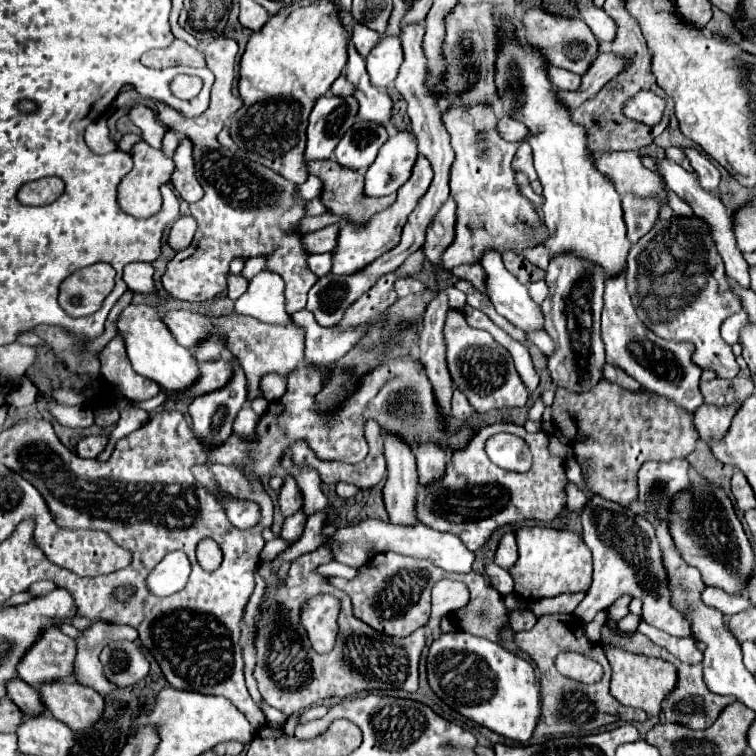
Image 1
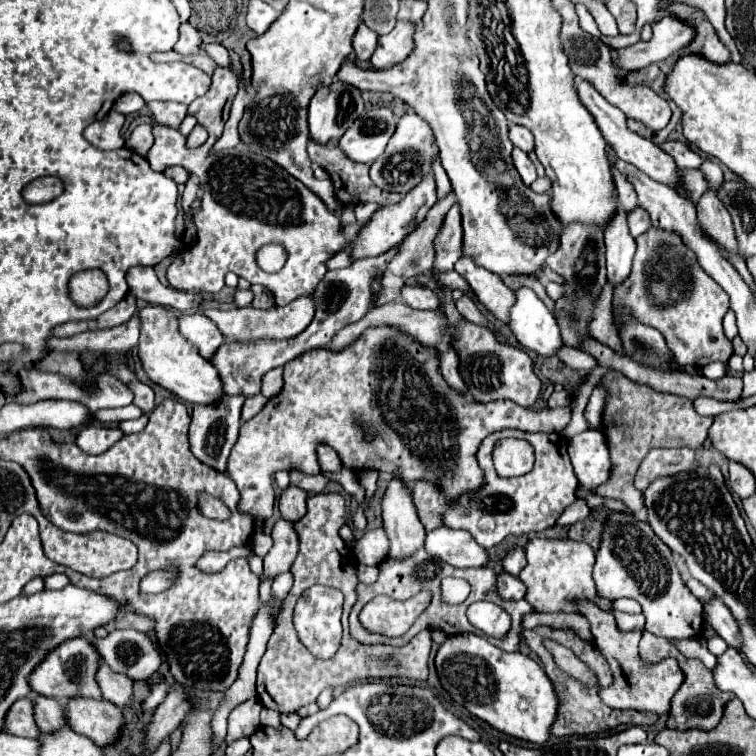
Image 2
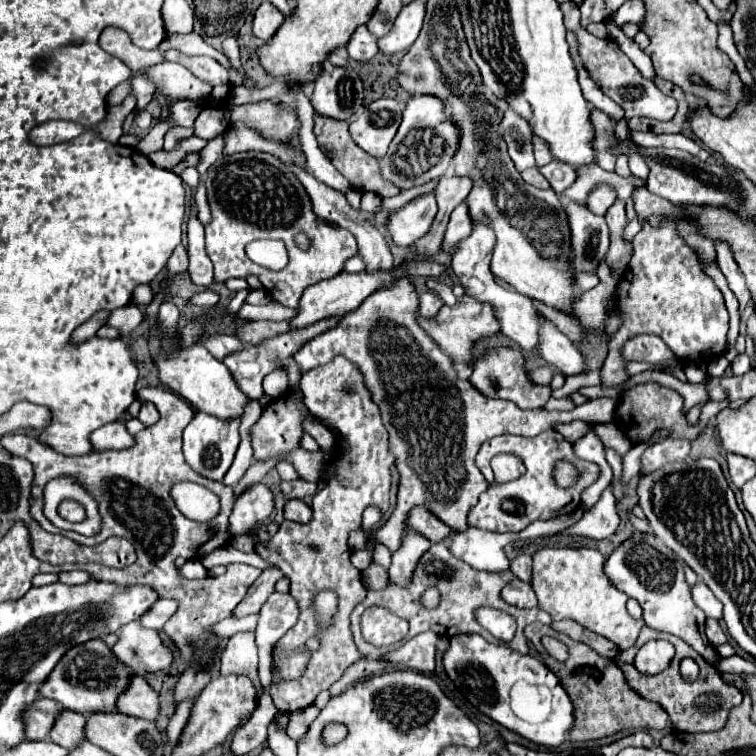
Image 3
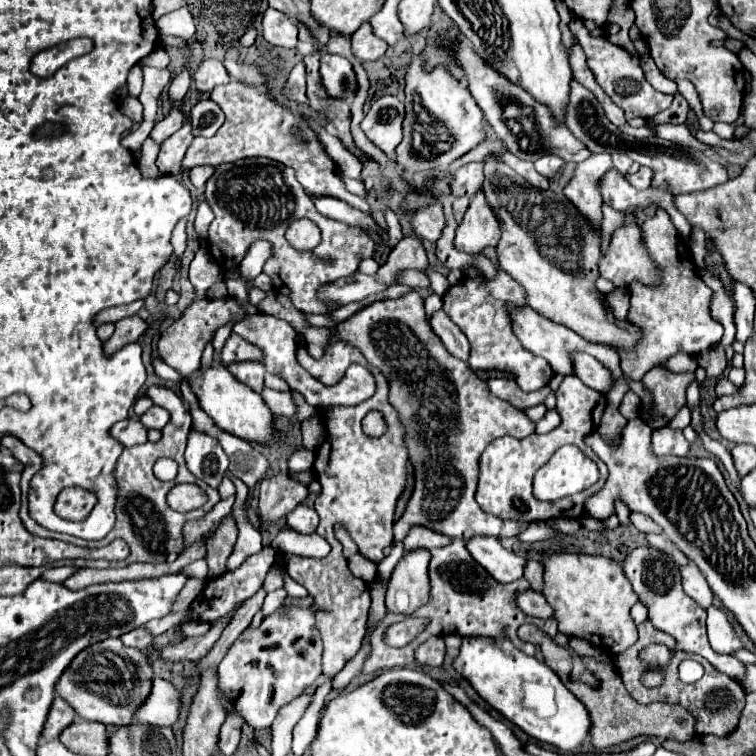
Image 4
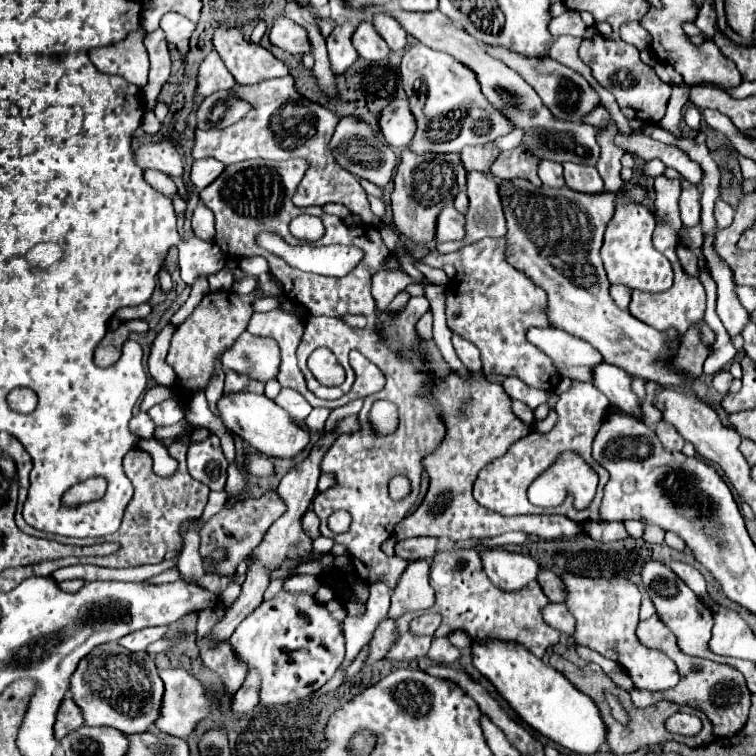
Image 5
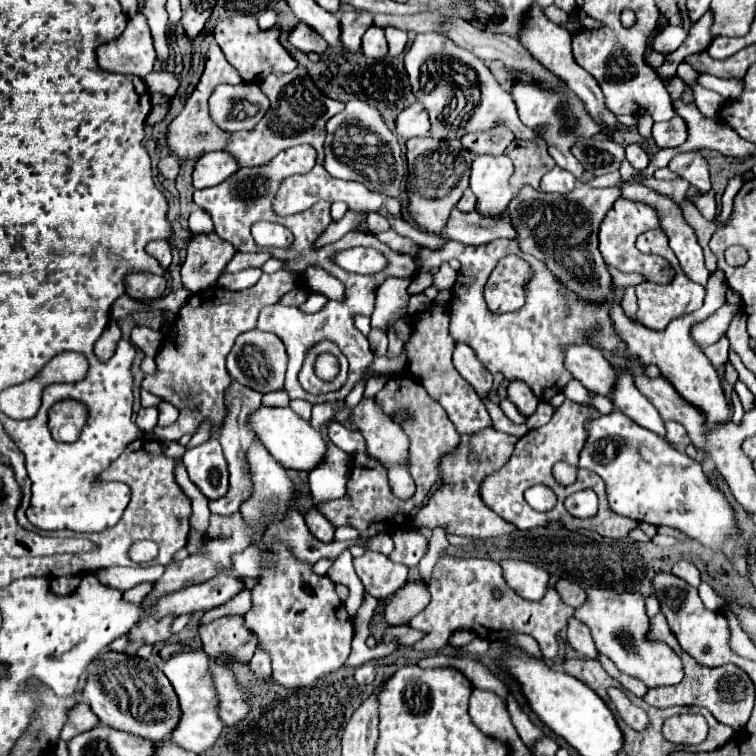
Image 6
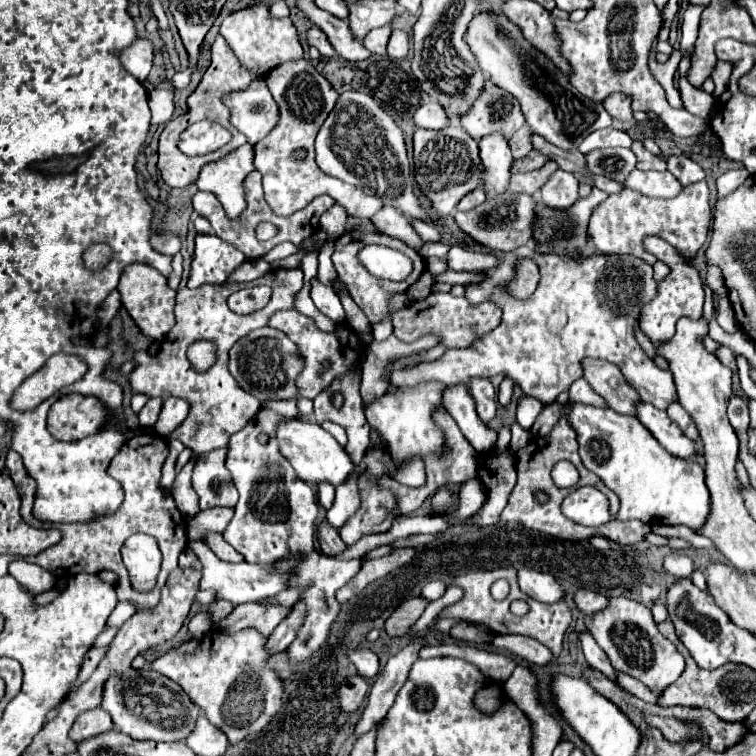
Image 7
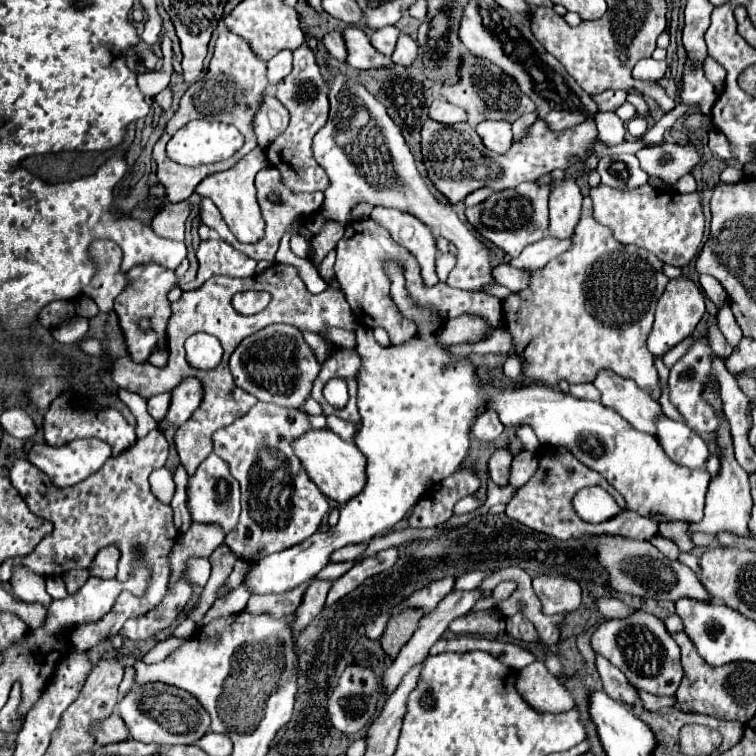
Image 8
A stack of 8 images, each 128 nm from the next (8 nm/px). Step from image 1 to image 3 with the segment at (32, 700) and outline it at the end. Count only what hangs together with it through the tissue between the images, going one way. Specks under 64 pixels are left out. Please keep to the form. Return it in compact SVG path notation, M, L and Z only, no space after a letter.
M62 708L62 714L58 714L50 730L50 740L56 742L58 746L72 750L84 740L84 724L86 718L82 714L74 714L72 710Z

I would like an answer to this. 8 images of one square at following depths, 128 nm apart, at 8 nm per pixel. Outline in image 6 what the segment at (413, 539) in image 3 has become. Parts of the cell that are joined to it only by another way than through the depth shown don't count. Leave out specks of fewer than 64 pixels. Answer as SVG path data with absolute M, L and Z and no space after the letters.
M408 580L390 598L390 602L386 606L386 622L392 626L406 624L412 616L422 612L428 604L430 604L428 586L420 580Z

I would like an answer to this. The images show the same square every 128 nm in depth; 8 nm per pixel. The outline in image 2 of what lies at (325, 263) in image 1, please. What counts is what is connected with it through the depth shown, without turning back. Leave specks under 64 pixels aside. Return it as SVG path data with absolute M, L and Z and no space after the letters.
M342 250L342 252L334 254L334 256L330 256L330 260L326 260L326 268L328 268L328 270L344 268L344 266L348 266L348 264L350 264L350 258L348 258L346 250Z

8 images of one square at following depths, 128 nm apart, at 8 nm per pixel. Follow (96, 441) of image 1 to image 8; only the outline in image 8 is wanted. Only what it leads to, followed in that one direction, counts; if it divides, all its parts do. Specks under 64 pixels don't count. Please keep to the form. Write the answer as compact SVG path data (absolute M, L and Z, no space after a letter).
M158 394L158 396L152 396L148 400L148 414L154 418L154 420L162 420L166 410L168 410L168 404L170 404L170 394Z

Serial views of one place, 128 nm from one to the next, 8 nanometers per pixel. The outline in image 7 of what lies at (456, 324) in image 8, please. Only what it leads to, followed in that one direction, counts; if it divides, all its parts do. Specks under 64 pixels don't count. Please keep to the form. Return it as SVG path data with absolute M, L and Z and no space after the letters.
M394 334L384 342L368 344L364 354L362 354L360 396L362 396L364 404L370 404L386 394L388 380L384 378L384 368L392 360L396 360L400 356L410 356L410 354L420 352L420 350L428 350L436 344L438 344L438 340L434 336L424 336L414 344L402 344L400 338L396 338Z

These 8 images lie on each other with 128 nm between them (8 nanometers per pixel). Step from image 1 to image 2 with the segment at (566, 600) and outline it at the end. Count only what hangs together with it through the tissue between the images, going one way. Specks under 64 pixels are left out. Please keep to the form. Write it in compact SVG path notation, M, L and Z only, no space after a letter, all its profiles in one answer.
M580 598L576 602L576 606L578 606L578 612L588 618L590 630L596 638L596 646L606 656L612 676L614 676L612 686L598 690L602 702L606 702L612 708L620 708L620 710L632 708L632 710L646 710L646 712L654 712L654 714L668 714L670 700L684 682L684 674L682 674L678 662L674 658L664 658L656 664L642 662L642 658L638 654L638 642L642 638L642 632L618 630L618 624L614 622L614 614L594 606L594 602L590 602L588 598Z

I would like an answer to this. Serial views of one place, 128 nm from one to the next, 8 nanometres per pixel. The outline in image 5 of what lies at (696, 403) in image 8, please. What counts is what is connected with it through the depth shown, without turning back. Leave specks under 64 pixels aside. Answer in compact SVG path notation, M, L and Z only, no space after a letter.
M660 422L656 426L656 434L658 434L658 440L662 442L662 446L670 452L680 452L682 446L684 446L684 438L678 434L678 430L674 426L670 426L668 422Z

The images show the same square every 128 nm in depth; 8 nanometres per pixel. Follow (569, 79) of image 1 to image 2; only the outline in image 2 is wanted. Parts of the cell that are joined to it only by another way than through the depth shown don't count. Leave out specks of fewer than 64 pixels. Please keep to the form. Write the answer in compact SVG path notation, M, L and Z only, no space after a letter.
M576 78L576 92L578 92L580 102L586 106L586 110L594 116L594 120L596 120L600 132L604 134L608 146L616 152L616 156L618 156L620 160L634 164L638 170L646 172L650 178L654 178L654 180L658 180L658 182L662 182L662 184L674 188L676 194L682 194L682 198L690 200L690 192L686 190L686 186L684 186L684 182L682 182L682 178L680 178L680 174L678 174L676 162L674 162L660 146L656 146L654 142L650 142L650 140L646 140L646 138L640 138L640 136L634 134L634 132L630 132L630 130L626 128L626 116L624 116L616 106L612 106L610 102L606 102L606 100L596 92L596 88L590 86L590 82Z

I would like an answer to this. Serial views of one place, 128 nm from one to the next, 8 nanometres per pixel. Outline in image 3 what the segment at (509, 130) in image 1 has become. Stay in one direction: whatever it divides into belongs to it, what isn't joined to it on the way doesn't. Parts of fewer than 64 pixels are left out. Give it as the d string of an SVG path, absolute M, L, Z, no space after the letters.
M532 136L532 146L534 146L534 158L536 158L538 166L544 166L544 164L552 162L550 150L548 150L546 142L542 142L542 138L538 138L538 136Z

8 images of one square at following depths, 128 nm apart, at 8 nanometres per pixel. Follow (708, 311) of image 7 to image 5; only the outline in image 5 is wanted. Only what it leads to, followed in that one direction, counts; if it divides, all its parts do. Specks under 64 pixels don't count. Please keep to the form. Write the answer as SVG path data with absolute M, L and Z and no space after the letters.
M678 240L678 258L680 258L680 262L682 262L682 266L686 268L688 274L698 276L698 258L690 250L684 248L682 240Z

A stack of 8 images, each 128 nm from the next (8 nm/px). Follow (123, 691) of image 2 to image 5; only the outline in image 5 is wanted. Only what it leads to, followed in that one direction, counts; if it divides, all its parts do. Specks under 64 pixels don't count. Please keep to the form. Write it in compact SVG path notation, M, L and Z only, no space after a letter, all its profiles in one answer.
M184 668L162 670L160 678L166 686L166 694L162 696L162 718L158 718L158 722L154 722L154 728L162 730L166 734L178 736L178 738L188 738L188 734L196 726L196 722L206 718L210 712L210 700L206 696L206 688L196 678L192 678Z

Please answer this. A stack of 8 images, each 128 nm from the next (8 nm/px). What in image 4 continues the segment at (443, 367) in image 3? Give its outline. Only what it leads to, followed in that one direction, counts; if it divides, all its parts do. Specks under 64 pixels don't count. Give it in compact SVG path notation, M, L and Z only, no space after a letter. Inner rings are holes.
M410 290L396 300L372 302L332 328L310 326L304 320L304 314L294 310L290 300L276 292L270 292L260 304L260 312L284 318L302 332L306 338L306 350L310 350L312 358L322 358L326 342L330 342L330 334L334 334L334 338L358 346L368 364L386 374L386 380L390 382L388 402L398 412L402 426L406 426L406 450L414 468L412 496L404 514L394 524L396 542L402 542L408 530L416 524L462 540L476 534L508 538L520 534L528 526L526 522L500 520L482 512L474 494L482 450L500 436L526 438L536 432L536 424L518 408L492 396L486 382L438 342L438 336L426 320L424 300L416 290ZM354 554L354 556L348 560L348 564L350 564L350 570L352 570L354 576L358 576L358 578L362 578L362 580L366 580L366 582L374 580L376 570L368 570L368 558L364 558L362 554Z

